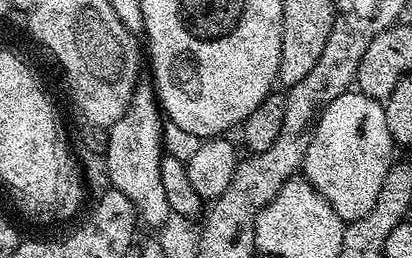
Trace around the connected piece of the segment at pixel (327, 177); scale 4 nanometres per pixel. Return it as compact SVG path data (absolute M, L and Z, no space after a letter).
M353 89L330 101L330 105L320 114L320 120L316 122L316 129L312 132L310 149L306 149L302 175L331 205L334 213L338 213L340 219L351 221L358 217L366 217L366 213L374 209L374 201L378 201L378 189L382 189L382 181L386 181L386 173L392 168L392 150L394 144L390 129L386 129L383 102L366 97L361 91Z

